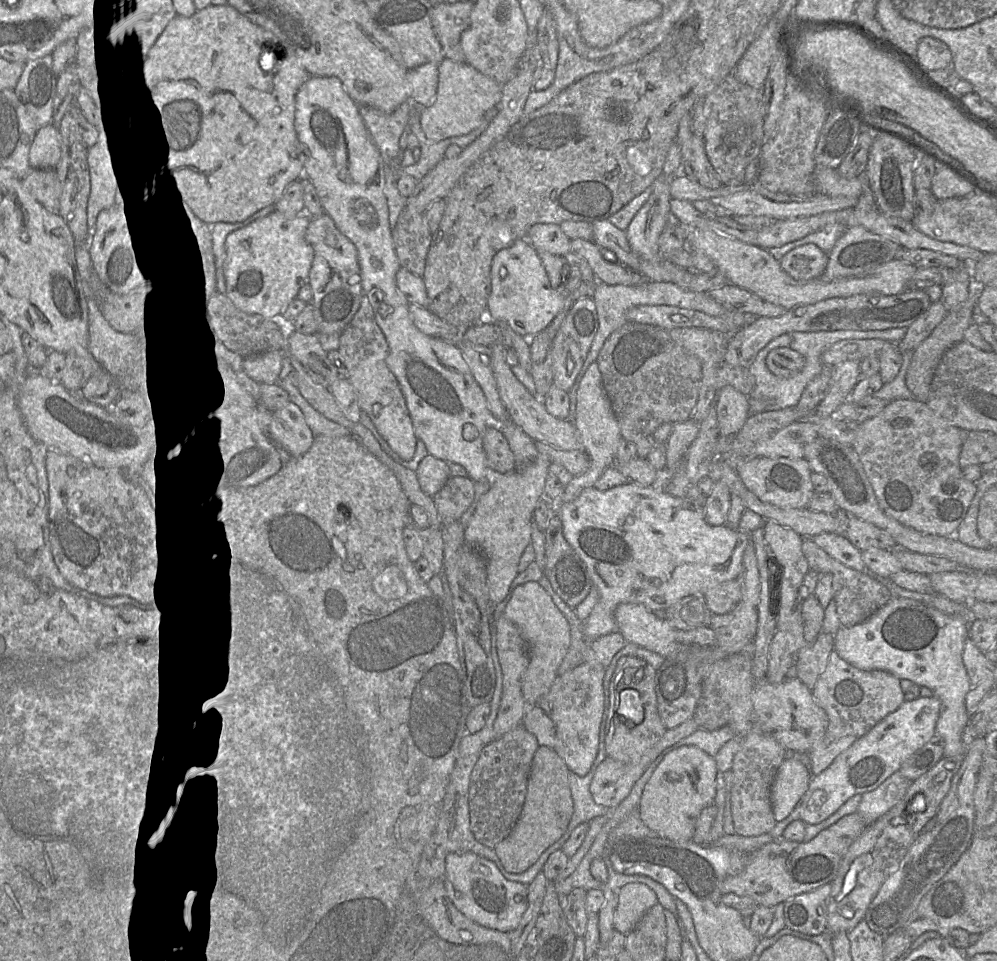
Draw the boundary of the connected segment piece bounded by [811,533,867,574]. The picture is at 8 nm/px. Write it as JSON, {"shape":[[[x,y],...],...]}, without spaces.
{"shape":[[[821,533],[811,539],[819,548],[841,564],[867,574],[862,552],[845,537],[836,533]]]}

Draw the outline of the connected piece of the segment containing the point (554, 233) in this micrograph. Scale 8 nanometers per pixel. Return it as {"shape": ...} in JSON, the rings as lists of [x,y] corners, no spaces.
{"shape":[[[535,224],[529,229],[526,240],[537,252],[549,252],[563,257],[571,252],[571,239],[558,224]]]}

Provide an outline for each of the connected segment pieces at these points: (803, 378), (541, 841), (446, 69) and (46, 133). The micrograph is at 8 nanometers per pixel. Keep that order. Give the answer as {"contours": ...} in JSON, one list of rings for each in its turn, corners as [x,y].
{"contours":[[[[782,334],[762,348],[750,366],[755,387],[749,395],[752,414],[777,411],[797,406],[809,379],[817,372],[815,366],[805,362],[803,369],[791,378],[774,375],[766,365],[768,354],[780,347],[789,347],[790,334]]],[[[539,746],[532,760],[520,817],[510,834],[494,847],[505,870],[520,874],[530,868],[541,854],[566,832],[572,814],[569,769],[553,748]]],[[[445,58],[438,64],[438,73],[434,103],[419,110],[422,130],[434,142],[470,133],[482,123],[488,110],[498,106],[502,96],[502,85],[466,62]]],[[[54,125],[39,129],[29,149],[30,168],[54,169],[60,159],[61,137]]]]}

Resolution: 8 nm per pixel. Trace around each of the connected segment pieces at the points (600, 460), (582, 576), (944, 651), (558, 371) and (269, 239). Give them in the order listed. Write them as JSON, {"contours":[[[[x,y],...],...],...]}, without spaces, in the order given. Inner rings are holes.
{"contours":[[[[596,362],[589,366],[577,391],[575,426],[580,434],[583,451],[589,457],[590,465],[584,473],[573,477],[560,499],[556,500],[556,504],[576,499],[585,488],[594,486],[604,470],[616,461],[617,446],[622,437],[621,431]]],[[[558,512],[549,520],[544,531],[545,566],[544,574],[549,579],[555,592],[572,608],[576,608],[589,594],[593,587],[586,564],[568,543],[563,533],[563,523]]],[[[892,598],[866,621],[852,627],[841,627],[834,634],[834,650],[852,666],[864,670],[883,670],[898,679],[910,680],[914,684],[928,687],[940,700],[940,712],[936,734],[943,738],[944,757],[963,753],[962,734],[970,720],[965,707],[968,692],[973,688],[963,663],[965,641],[969,637],[969,621],[963,617],[946,614],[934,606],[910,598]]],[[[591,297],[579,299],[563,319],[553,341],[553,378],[552,383],[569,392],[580,372],[598,330],[598,315]]],[[[273,210],[261,219],[228,234],[225,240],[223,273],[226,295],[238,309],[267,318],[283,318],[283,313],[297,297],[300,288],[309,281],[314,258],[314,250],[305,239],[309,223],[310,217],[306,213],[287,217]]]]}

